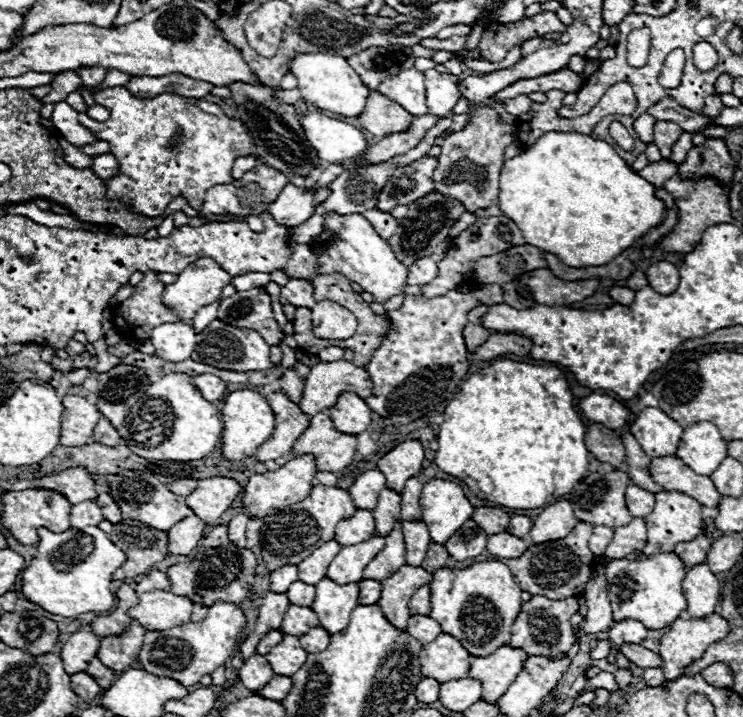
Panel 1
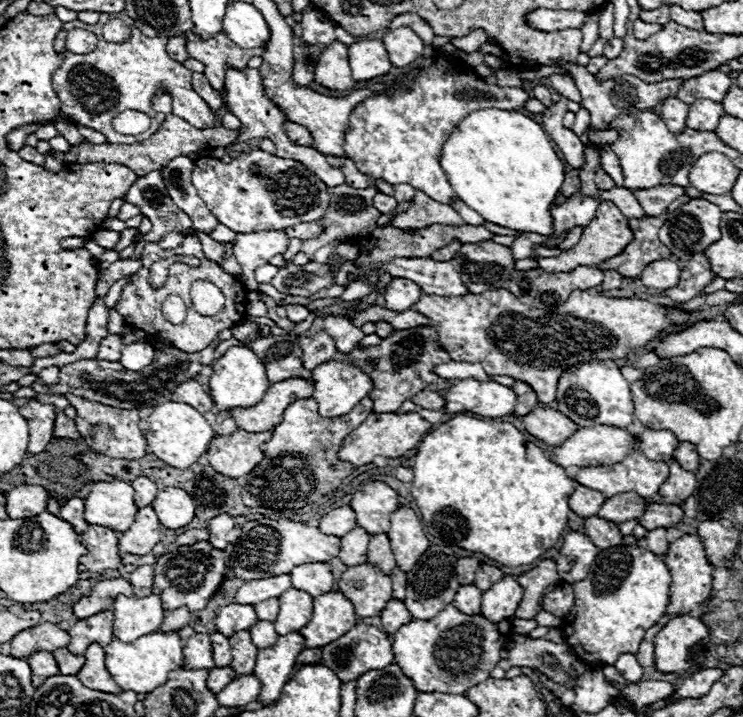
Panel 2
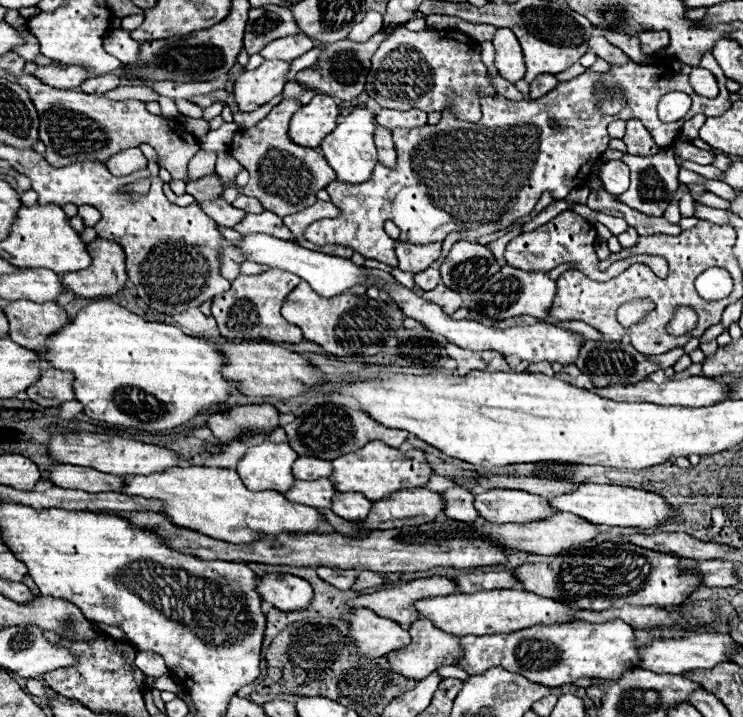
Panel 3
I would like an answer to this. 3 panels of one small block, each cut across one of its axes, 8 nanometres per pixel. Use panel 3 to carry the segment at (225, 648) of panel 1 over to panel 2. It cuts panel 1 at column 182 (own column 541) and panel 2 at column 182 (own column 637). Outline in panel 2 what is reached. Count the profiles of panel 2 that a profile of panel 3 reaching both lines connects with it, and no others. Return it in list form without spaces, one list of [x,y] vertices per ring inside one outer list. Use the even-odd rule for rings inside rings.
[[[154,632],[154,634],[142,636],[134,642],[114,640],[104,648],[106,650],[106,668],[112,674],[112,678],[116,680],[116,684],[122,686],[124,690],[134,690],[136,694],[152,692],[154,688],[162,686],[168,680],[170,670],[178,670],[184,666],[182,648],[184,648],[184,644],[180,642],[178,632],[168,632],[168,634]]]

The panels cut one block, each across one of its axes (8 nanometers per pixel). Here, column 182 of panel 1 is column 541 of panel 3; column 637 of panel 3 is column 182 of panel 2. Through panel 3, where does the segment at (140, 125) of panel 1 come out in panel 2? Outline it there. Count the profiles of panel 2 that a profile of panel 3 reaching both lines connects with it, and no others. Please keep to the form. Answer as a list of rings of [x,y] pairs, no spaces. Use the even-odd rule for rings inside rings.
[[[124,12],[101,13],[98,24],[94,24],[94,26],[86,26],[80,20],[66,22],[62,26],[62,30],[58,32],[56,44],[54,44],[56,52],[64,52],[64,62],[62,62],[60,70],[56,70],[52,74],[52,86],[54,86],[54,90],[60,98],[62,114],[68,114],[70,118],[74,118],[82,126],[88,126],[92,130],[102,132],[108,138],[110,144],[142,142],[142,140],[150,138],[158,130],[160,122],[166,118],[166,114],[156,112],[152,108],[154,90],[162,82],[168,88],[168,92],[172,94],[172,114],[184,118],[190,126],[194,126],[198,130],[212,128],[216,114],[210,110],[210,106],[204,102],[204,98],[194,92],[194,88],[190,84],[192,72],[182,62],[176,62],[168,56],[166,44],[168,44],[168,38],[164,38],[164,36],[156,36],[156,38],[142,36],[140,30],[134,26],[132,18],[128,18]],[[113,18],[120,18],[130,28],[130,40],[126,40],[124,44],[110,44],[102,38],[102,26]],[[74,28],[84,28],[84,30],[90,30],[98,36],[98,46],[96,46],[94,52],[72,54],[72,52],[66,50],[64,38]],[[124,110],[138,110],[138,112],[148,114],[150,120],[152,120],[150,128],[140,136],[118,134],[112,128],[112,120],[114,120],[114,116],[118,116]]]

